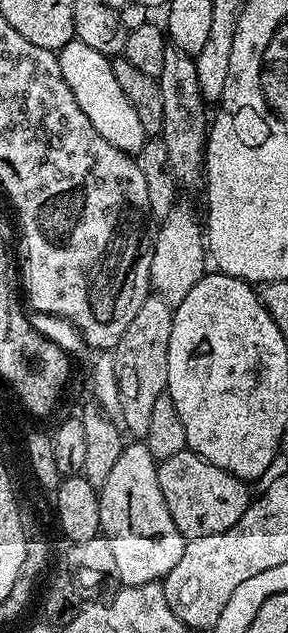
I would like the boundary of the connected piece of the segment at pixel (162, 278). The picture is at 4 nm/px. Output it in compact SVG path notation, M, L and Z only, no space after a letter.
M176 204L167 218L158 223L154 231L155 247L151 257L151 290L164 300L177 304L189 296L189 288L197 284L205 273L205 232L201 222L189 207Z

